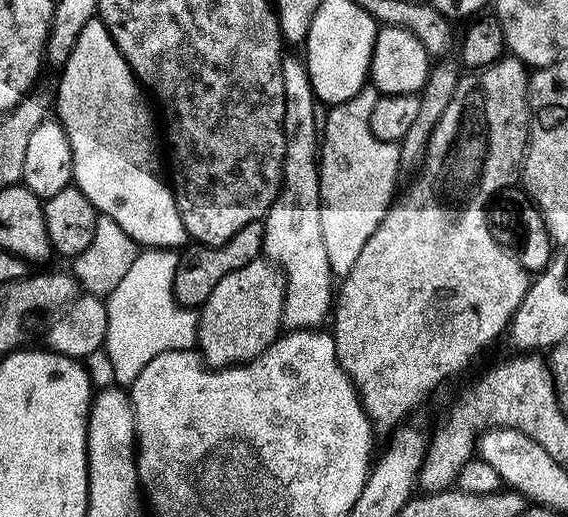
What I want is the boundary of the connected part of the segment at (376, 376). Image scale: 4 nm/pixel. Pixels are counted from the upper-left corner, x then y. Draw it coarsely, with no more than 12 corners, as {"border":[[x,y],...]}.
{"border":[[529,69],[460,75],[333,300],[390,433],[506,333]]}

